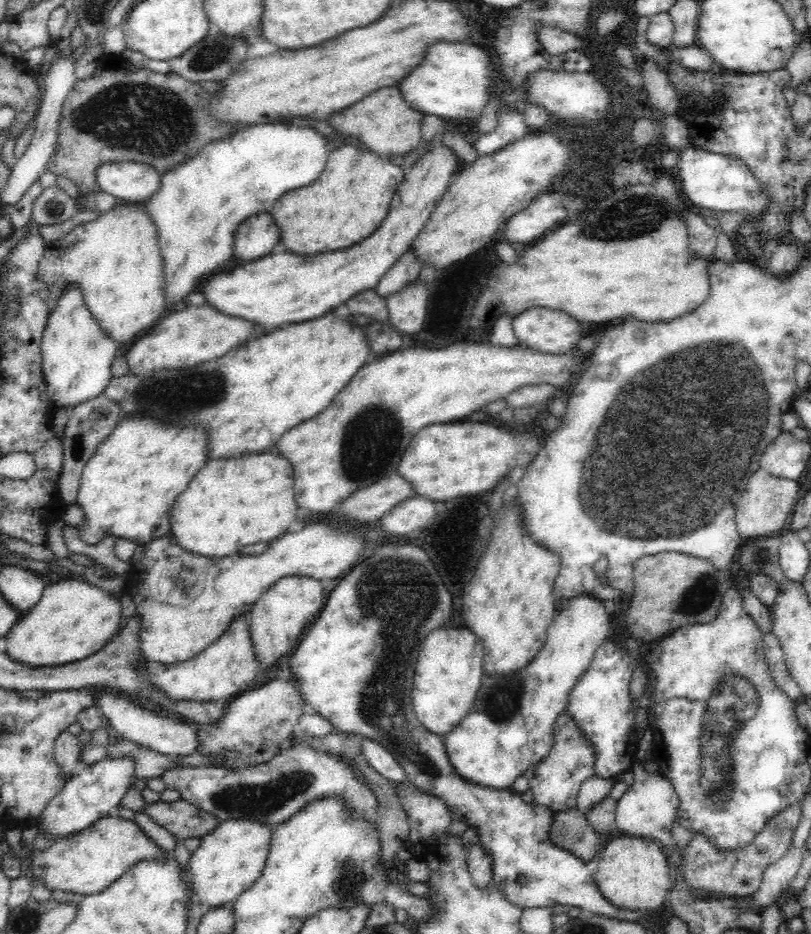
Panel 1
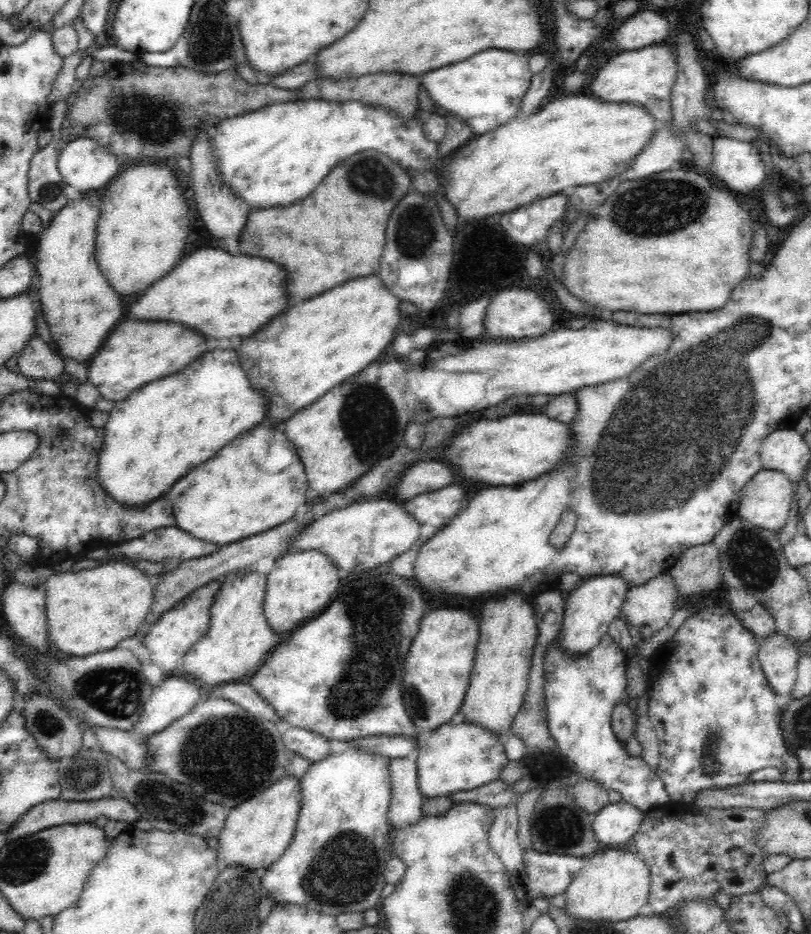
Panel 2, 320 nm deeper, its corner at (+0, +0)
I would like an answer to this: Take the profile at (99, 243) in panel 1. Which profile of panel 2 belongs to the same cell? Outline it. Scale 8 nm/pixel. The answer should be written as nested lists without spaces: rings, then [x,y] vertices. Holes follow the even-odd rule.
[[[156,159],[134,160],[114,176],[101,198],[102,214],[96,226],[96,263],[110,286],[124,300],[138,296],[150,284],[160,280],[174,264],[180,260],[190,235],[190,216],[188,201],[183,196],[180,177],[175,173],[170,161]]]

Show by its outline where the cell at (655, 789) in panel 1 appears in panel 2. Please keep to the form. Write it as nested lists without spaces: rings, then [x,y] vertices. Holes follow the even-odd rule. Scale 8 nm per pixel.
[[[622,800],[617,804],[609,803],[593,816],[594,839],[600,846],[612,844],[616,847],[616,844],[631,842],[645,814]]]

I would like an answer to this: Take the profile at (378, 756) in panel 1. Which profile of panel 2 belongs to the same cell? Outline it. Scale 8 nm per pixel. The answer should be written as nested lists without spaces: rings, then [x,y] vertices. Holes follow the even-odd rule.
[[[404,758],[390,759],[391,802],[388,824],[404,828],[416,824],[422,817],[424,804],[416,778],[416,763]]]

